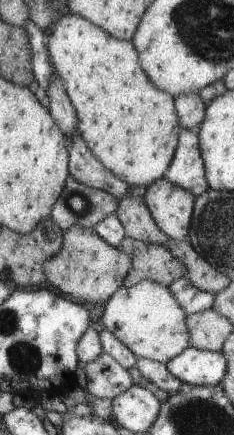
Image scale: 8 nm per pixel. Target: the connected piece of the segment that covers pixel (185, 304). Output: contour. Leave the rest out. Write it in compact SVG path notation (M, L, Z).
M182 276L171 283L169 290L180 304L180 307L183 307L186 315L213 307L215 294L194 287L194 284L186 276Z

